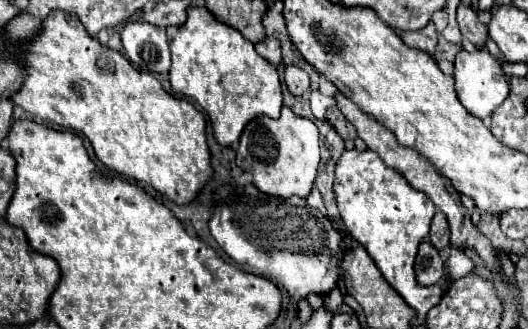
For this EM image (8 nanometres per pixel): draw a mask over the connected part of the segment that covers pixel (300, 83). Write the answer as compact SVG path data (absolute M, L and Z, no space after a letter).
M285 66L285 84L295 96L303 96L309 92L309 76L299 66Z

